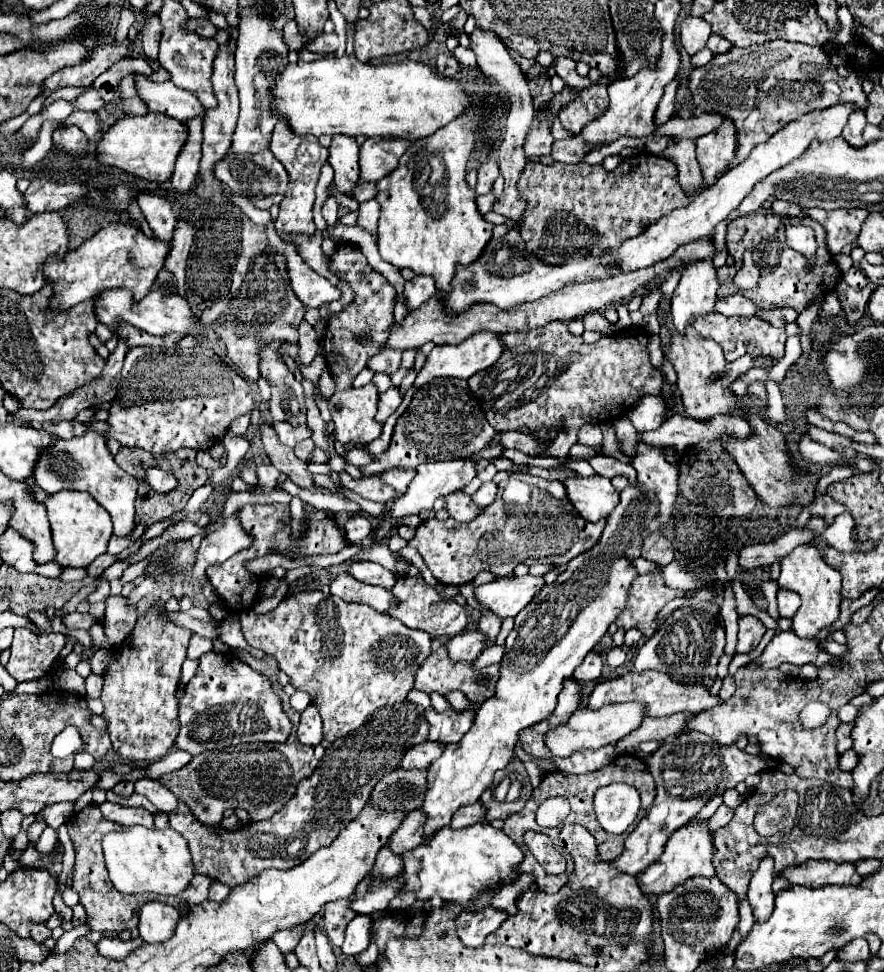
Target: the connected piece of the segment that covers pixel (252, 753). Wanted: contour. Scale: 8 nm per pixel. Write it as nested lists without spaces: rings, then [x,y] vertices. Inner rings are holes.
[[[247,651],[237,653],[241,661],[245,661],[251,669],[267,675],[277,691],[277,695],[283,701],[283,709],[289,715],[293,723],[293,733],[287,739],[287,743],[241,743],[229,749],[221,751],[211,751],[211,753],[201,753],[193,757],[183,769],[161,775],[157,781],[165,785],[179,801],[187,803],[191,807],[191,813],[203,823],[203,825],[219,825],[221,815],[225,809],[245,809],[249,813],[251,821],[263,821],[269,819],[279,807],[281,801],[287,801],[293,797],[297,785],[301,779],[307,779],[313,775],[317,767],[317,759],[313,755],[311,745],[299,745],[297,743],[297,725],[299,725],[299,713],[291,709],[289,697],[285,695],[281,683],[279,683],[279,667],[277,661],[271,655],[265,655],[263,659],[255,659]]]

